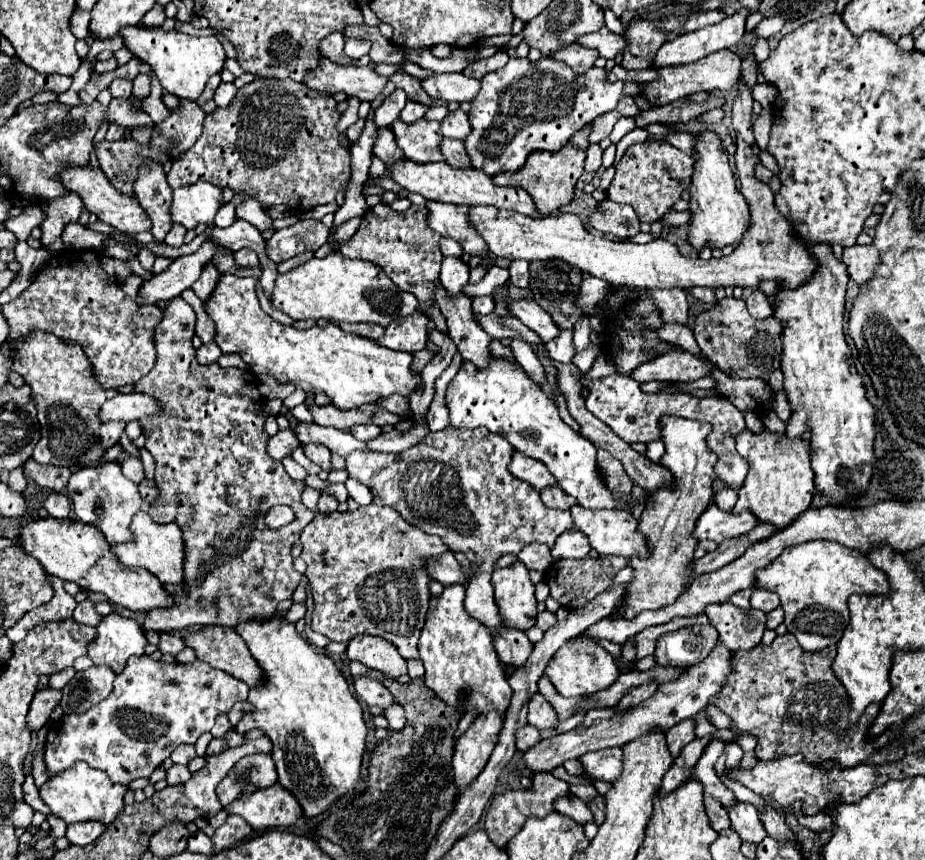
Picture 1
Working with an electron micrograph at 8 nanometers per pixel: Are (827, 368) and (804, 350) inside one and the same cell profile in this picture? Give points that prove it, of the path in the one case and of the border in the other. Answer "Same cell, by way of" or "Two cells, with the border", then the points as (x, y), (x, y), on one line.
Same cell, by way of (821, 357)

